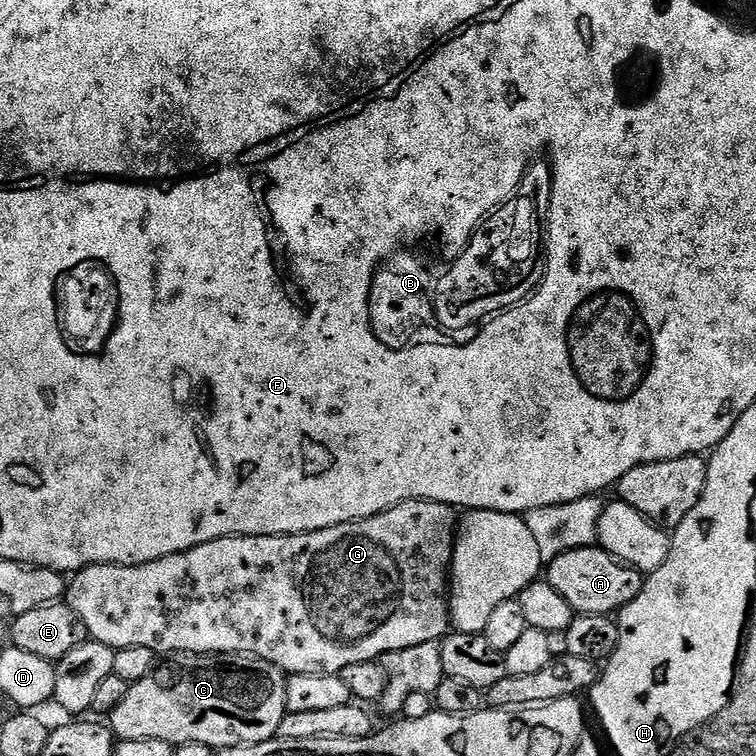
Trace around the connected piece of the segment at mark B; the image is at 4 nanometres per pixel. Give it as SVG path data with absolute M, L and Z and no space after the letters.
M435 228L420 236L412 236L412 240L400 240L396 248L376 260L372 276L368 276L368 336L372 336L372 340L384 348L384 352L400 356L400 352L420 352L420 348L440 348L445 343L440 336L441 325L434 315L434 301L436 283L446 274L453 260L444 252L444 244L438 238L439 232L440 228Z

